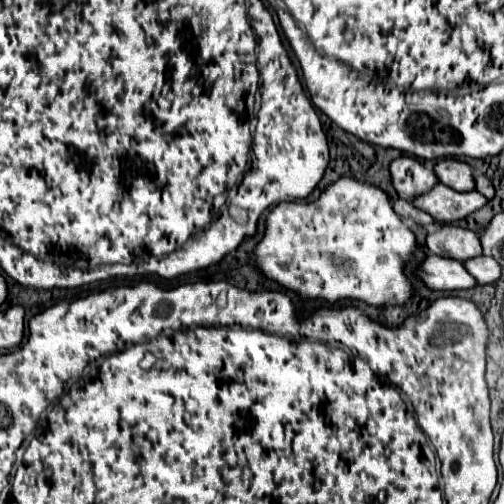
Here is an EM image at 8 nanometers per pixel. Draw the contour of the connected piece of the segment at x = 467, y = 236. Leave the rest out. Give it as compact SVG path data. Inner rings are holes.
M444 224L436 228L432 234L428 234L426 246L432 254L456 258L460 262L466 262L468 258L476 258L482 254L480 238L476 232L450 224Z

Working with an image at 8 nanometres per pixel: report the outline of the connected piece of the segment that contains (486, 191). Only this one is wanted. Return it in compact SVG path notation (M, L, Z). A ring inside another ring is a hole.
M482 174L482 176L476 176L476 190L480 192L480 194L484 194L488 200L492 200L494 198L494 194L496 194L496 190L494 190L494 186L492 186L492 182Z

